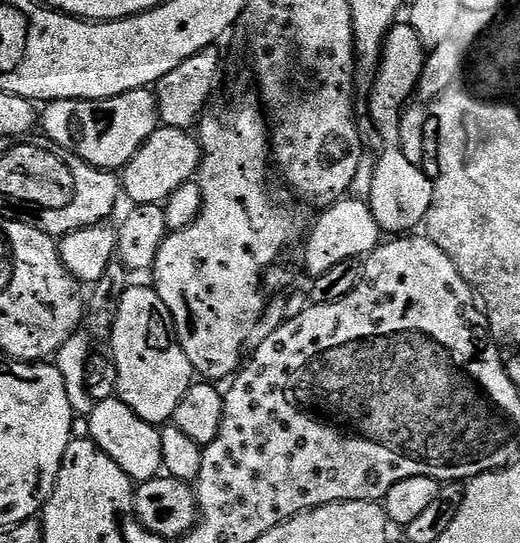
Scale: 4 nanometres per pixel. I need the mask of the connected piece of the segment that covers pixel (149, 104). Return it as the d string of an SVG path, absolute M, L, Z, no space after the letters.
M151 90L131 91L109 99L63 99L42 111L42 131L52 143L62 145L82 161L101 169L122 169L156 131L160 115Z

